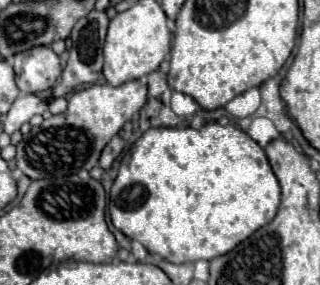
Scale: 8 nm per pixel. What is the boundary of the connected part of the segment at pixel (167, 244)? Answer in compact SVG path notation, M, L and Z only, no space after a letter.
M206 124L202 126L200 130L196 128L150 128L146 130L132 146L130 150L122 156L120 160L120 168L118 168L118 176L112 184L112 190L110 190L110 204L108 204L108 212L110 212L110 220L112 224L122 232L126 234L128 238L140 242L150 254L158 254L162 256L164 260L168 262L174 262L174 264L184 264L184 262L196 262L196 260L212 260L216 256L222 256L226 252L230 252L236 244L244 242L248 236L252 236L258 228L266 226L274 216L276 216L276 210L278 210L278 204L280 204L280 184L268 164L268 158L264 154L264 150L244 132L240 130L238 126L232 126L232 124Z

